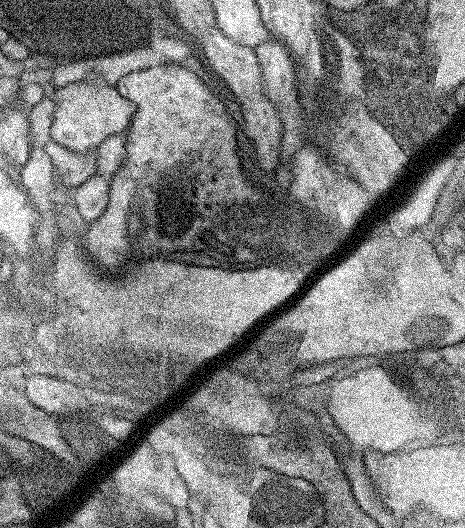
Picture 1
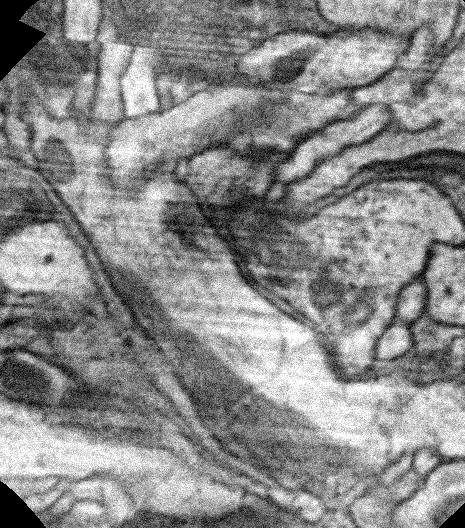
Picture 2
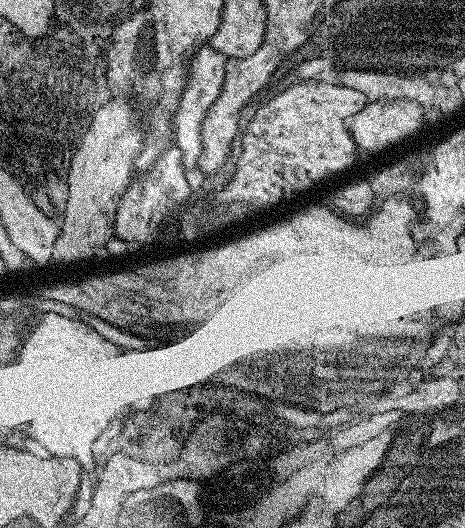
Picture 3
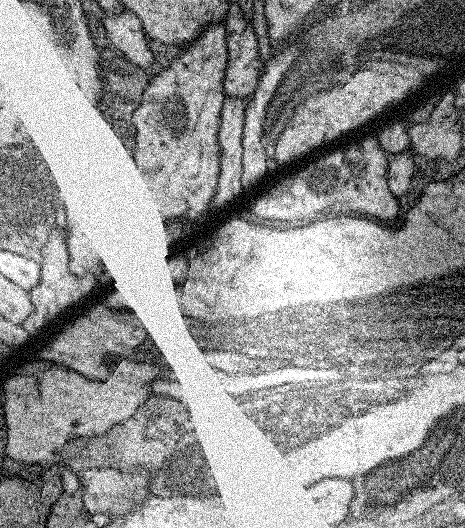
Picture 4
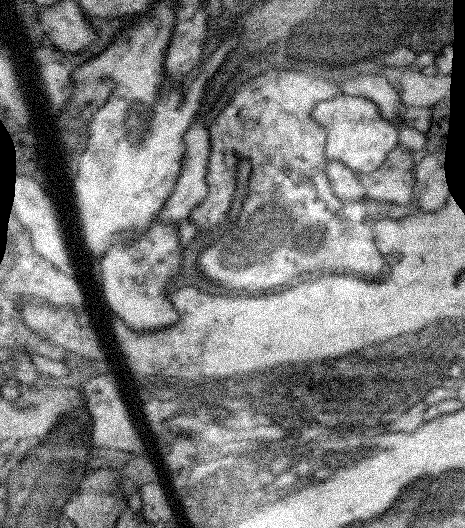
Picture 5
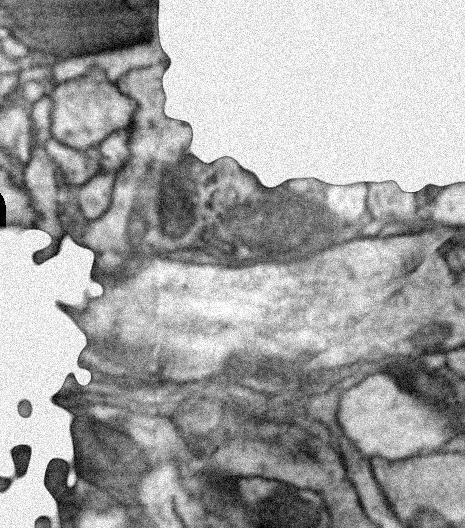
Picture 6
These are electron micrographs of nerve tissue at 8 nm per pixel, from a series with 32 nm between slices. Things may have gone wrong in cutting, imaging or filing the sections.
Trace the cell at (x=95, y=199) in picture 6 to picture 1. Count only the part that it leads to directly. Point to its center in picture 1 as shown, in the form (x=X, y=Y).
(x=91, y=198)

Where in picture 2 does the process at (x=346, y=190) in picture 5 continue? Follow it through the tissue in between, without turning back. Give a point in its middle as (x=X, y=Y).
(x=411, y=303)

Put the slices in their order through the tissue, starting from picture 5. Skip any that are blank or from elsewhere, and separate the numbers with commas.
5, 4, 2, 3, 1, 6

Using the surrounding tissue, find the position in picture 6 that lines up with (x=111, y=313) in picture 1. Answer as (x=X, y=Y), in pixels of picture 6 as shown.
(x=106, y=306)

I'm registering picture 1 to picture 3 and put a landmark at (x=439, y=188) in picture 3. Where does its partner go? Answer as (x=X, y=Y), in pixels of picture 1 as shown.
(x=23, y=220)

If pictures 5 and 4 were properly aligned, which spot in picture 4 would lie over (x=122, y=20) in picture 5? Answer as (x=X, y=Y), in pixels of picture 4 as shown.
(x=180, y=49)

